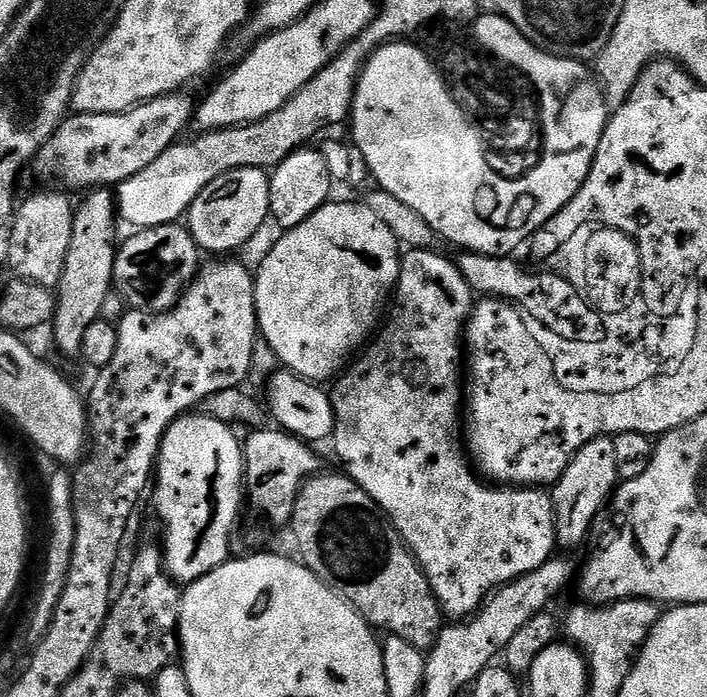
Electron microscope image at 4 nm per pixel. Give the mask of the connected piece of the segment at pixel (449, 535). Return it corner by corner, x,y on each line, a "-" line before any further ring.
408,250
403,253
400,262
400,276
396,280
394,299
390,304
392,313
389,316
387,313
386,316
388,329
384,333
381,331
367,345
367,348
369,347
368,353
360,361
357,359
331,385
331,387
333,386
333,388
330,388
332,413
336,419
336,428
331,434
331,439
336,440
337,458
342,463
348,464
348,468
346,468
347,475
352,477
352,481
358,487
366,490
366,494
370,494
373,502
391,520
392,527
404,539
404,545
416,557
416,561
419,562
420,568
424,571
424,577
430,582
432,593
436,595
436,601
440,603
441,613
449,621
463,622
479,612
480,605
496,589
501,588
503,584
510,584
512,581
517,580
518,577
538,570
538,566
542,566
546,561
553,559
555,552
552,551
557,551
558,545
556,542
556,523
554,522
552,497
547,491
536,486
493,486
491,483
485,482
470,467
469,461
466,459
465,449
461,445
460,448
456,445
456,411
459,408
461,411
462,408
461,401
460,404
456,401
456,387
459,384
461,387
462,384
462,337
465,335
468,317
471,316
474,307
474,293
471,286
466,282
466,278
462,278
462,274
457,270
455,263
451,259
447,260
446,257
439,256
438,253
439,251
436,250

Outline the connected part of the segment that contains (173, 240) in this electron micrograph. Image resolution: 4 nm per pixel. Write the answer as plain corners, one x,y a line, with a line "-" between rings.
183,223
141,228
116,250
112,283
129,309
169,312
202,267
202,253

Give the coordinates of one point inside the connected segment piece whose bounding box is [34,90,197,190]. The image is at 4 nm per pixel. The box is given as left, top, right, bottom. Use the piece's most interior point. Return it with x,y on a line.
90,151

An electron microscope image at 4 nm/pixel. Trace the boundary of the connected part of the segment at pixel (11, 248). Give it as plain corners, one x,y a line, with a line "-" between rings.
36,192
25,204
23,201
11,221
12,241
8,244
8,264
16,271
15,275
51,289
55,289
62,278
74,226
74,204
60,192

